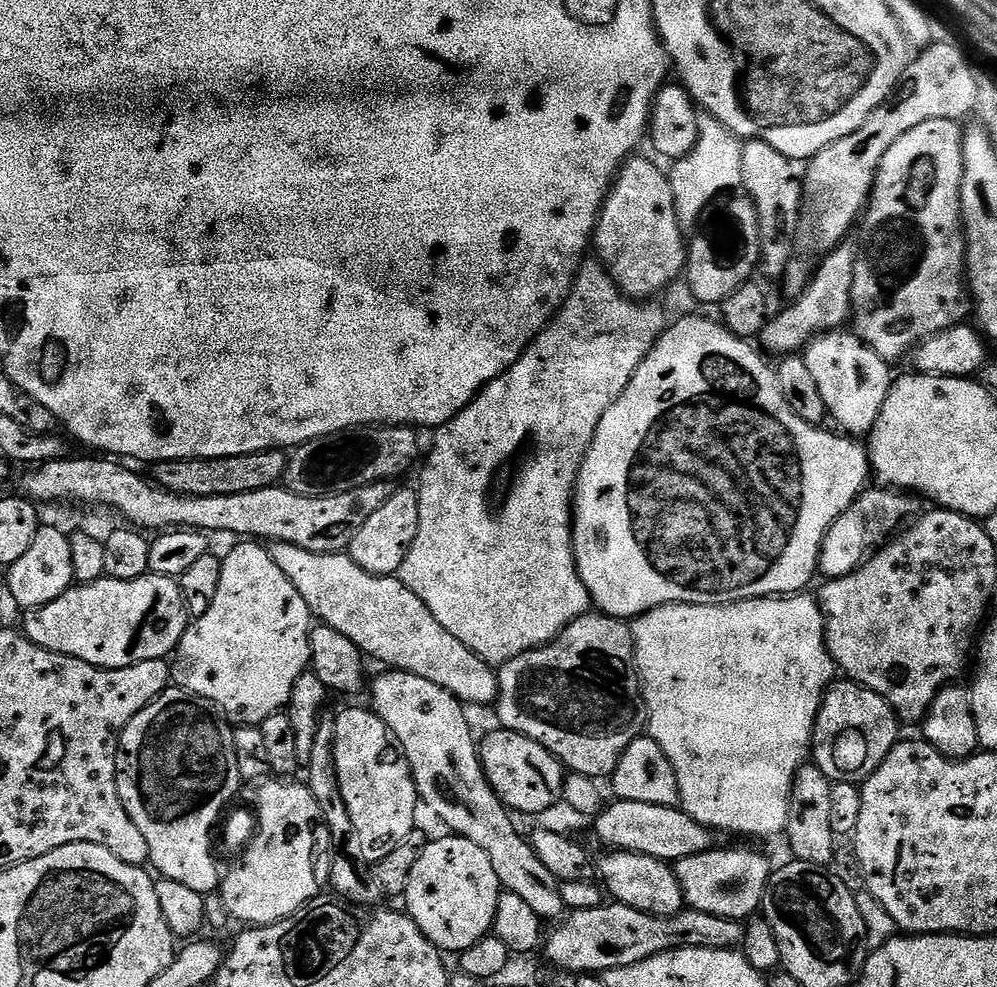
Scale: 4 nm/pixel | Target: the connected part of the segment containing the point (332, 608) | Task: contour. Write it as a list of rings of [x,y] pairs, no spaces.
[[[273,543],[268,548],[268,553],[270,554],[270,558],[274,558],[274,566],[278,566],[278,570],[282,570],[282,574],[286,574],[286,578],[290,578],[290,586],[294,586],[294,590],[298,590],[298,594],[302,594],[302,598],[306,602],[308,609],[312,611],[313,617],[321,625],[338,630],[338,634],[346,634],[346,638],[350,638],[350,642],[354,642],[354,646],[358,646],[361,653],[369,661],[377,660],[378,663],[384,664],[380,666],[383,666],[385,669],[397,672],[409,672],[418,678],[426,678],[426,682],[434,682],[434,686],[444,688],[450,695],[468,706],[471,706],[471,704],[491,705],[495,701],[496,694],[500,690],[500,681],[497,673],[494,671],[493,665],[486,663],[481,656],[474,654],[466,646],[462,646],[462,642],[458,642],[458,638],[454,638],[454,634],[450,634],[450,630],[446,630],[442,626],[442,622],[438,622],[438,618],[434,618],[434,614],[430,614],[430,610],[418,598],[418,594],[411,592],[396,576],[375,576],[374,574],[370,574],[366,570],[362,570],[362,566],[354,563],[352,557],[344,552],[311,552],[310,550],[302,550],[302,546]]]

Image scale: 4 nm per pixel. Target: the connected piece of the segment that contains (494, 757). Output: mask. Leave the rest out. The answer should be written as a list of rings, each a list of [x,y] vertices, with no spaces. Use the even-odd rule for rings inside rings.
[[[495,730],[478,744],[480,765],[484,767],[484,776],[490,782],[494,794],[502,801],[505,808],[513,813],[525,812],[532,816],[535,812],[544,812],[557,803],[564,795],[566,769],[560,759],[546,746],[534,742],[517,732]]]

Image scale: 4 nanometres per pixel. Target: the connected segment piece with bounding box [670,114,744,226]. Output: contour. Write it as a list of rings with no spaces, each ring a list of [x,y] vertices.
[[[701,115],[696,149],[684,160],[675,161],[670,168],[676,213],[681,225],[688,226],[694,223],[703,214],[704,207],[719,192],[731,193],[741,187],[743,149],[741,137],[734,135],[726,126],[722,126],[722,122],[718,122],[713,116]]]

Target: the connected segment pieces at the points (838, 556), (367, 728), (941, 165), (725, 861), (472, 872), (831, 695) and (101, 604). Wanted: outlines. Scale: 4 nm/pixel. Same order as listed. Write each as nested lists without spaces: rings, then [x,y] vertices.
[[[887,487],[874,488],[873,492],[861,492],[852,506],[832,523],[830,530],[826,530],[818,569],[819,575],[824,575],[825,581],[837,580],[859,568],[868,559],[870,550],[881,547],[905,521],[917,515],[918,509],[911,495],[899,490],[889,490]]]
[[[367,707],[364,708],[348,708],[341,716],[335,717],[336,773],[342,798],[346,802],[346,810],[350,810],[350,822],[354,822],[355,847],[362,859],[374,866],[379,860],[386,858],[386,854],[390,854],[390,850],[394,850],[394,846],[398,846],[398,842],[406,838],[406,834],[410,834],[412,829],[417,827],[418,797],[410,766],[394,747],[388,727],[380,721],[380,717],[375,712]]]
[[[931,120],[906,130],[876,171],[876,181],[868,207],[862,213],[858,251],[854,262],[851,323],[854,331],[881,358],[895,362],[909,355],[927,336],[961,323],[970,312],[970,292],[966,287],[966,245],[960,215],[960,187],[964,163],[964,132],[954,120]]]
[[[714,846],[708,852],[675,861],[674,871],[688,908],[706,910],[706,914],[718,914],[718,918],[744,922],[761,911],[764,891],[774,868],[768,865],[762,853],[752,848]]]
[[[444,834],[441,840],[425,843],[424,849],[420,852],[418,862],[414,862],[414,870],[410,870],[410,882],[406,886],[402,900],[403,903],[408,903],[406,907],[407,915],[412,917],[413,922],[418,926],[418,930],[422,930],[422,934],[426,934],[428,941],[439,948],[441,953],[459,954],[470,950],[470,946],[474,946],[474,942],[482,942],[482,938],[489,935],[496,927],[496,915],[498,914],[498,898],[500,897],[502,889],[498,882],[498,874],[494,874],[494,866],[490,866],[490,858],[486,858],[486,850],[478,850],[478,846],[474,846],[474,842],[470,842],[464,836],[457,836],[455,834]]]
[[[840,678],[829,684],[820,703],[812,731],[810,756],[833,784],[860,786],[870,774],[874,774],[874,770],[878,770],[878,766],[882,766],[886,754],[890,754],[890,750],[901,739],[900,728],[902,729],[902,724],[896,719],[895,710],[881,696],[874,694],[874,690],[855,684],[853,680]]]
[[[151,574],[143,576],[142,578],[134,578],[133,580],[109,580],[107,578],[101,578],[92,584],[73,586],[67,588],[58,598],[54,598],[54,602],[50,602],[41,608],[27,609],[23,615],[24,625],[22,625],[22,631],[28,637],[30,643],[42,646],[51,652],[57,652],[63,656],[72,656],[76,660],[93,664],[95,668],[129,668],[138,662],[150,662],[151,660],[163,660],[171,657],[180,645],[180,639],[184,637],[184,631],[190,626],[190,617],[186,606],[182,602],[179,583],[170,576],[154,576]]]

